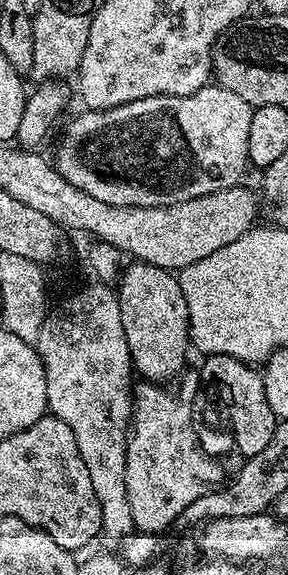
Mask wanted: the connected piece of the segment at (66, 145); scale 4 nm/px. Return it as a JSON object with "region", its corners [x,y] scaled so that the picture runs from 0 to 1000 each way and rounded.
{"region":[[[726,148],[688,155],[656,165],[538,165],[507,169],[493,176],[451,176],[438,183],[410,183],[396,190],[365,193],[281,191],[281,200],[264,200],[236,214],[208,250],[194,256],[188,289],[194,297],[257,329],[285,329],[285,336],[313,336],[313,343],[340,343],[340,350],[368,350],[368,357],[451,357],[455,360],[545,360],[549,357],[604,357],[618,350],[660,350],[674,343],[715,343],[715,336],[757,336],[757,329],[799,329],[837,317],[847,296],[865,296],[861,247],[868,245],[868,203],[875,184],[826,162],[799,162],[799,155],[760,148]]]}

